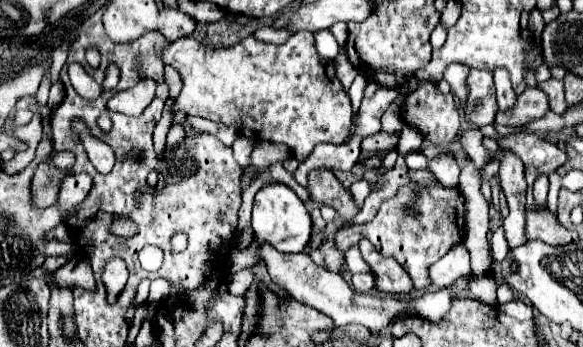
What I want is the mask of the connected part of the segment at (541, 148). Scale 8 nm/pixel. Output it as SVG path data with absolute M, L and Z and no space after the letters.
M493 125L481 127L481 133L497 139L501 145L505 143L505 147L513 147L513 153L525 165L525 177L531 179L531 185L537 175L541 175L541 173L549 175L551 171L557 171L567 161L565 149L559 149L555 143L551 143L535 133L523 131L523 133L499 139Z

